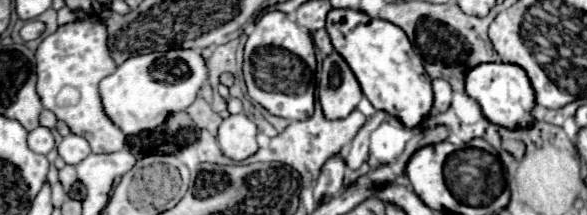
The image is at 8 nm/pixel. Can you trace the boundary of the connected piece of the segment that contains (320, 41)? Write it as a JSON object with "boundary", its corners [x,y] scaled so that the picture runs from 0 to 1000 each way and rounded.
{"boundary":[[[537,140],[537,149],[533,149],[533,195],[537,195],[537,214],[540,214],[554,260],[567,242],[567,214],[564,214],[564,186],[560,186],[560,158],[557,158],[554,140]]]}

